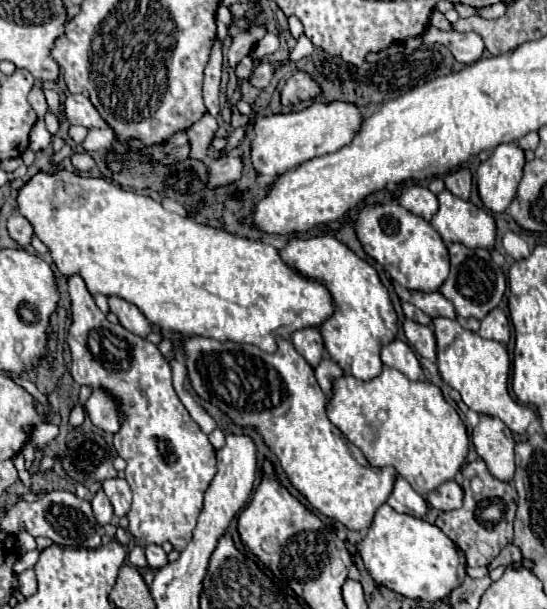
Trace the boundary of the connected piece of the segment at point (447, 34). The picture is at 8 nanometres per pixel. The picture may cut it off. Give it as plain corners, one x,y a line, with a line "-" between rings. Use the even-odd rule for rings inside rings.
429,26
422,35
424,43
440,43
446,45
458,63
470,65
482,57
484,41
478,33
456,33
456,31
442,31
434,26

